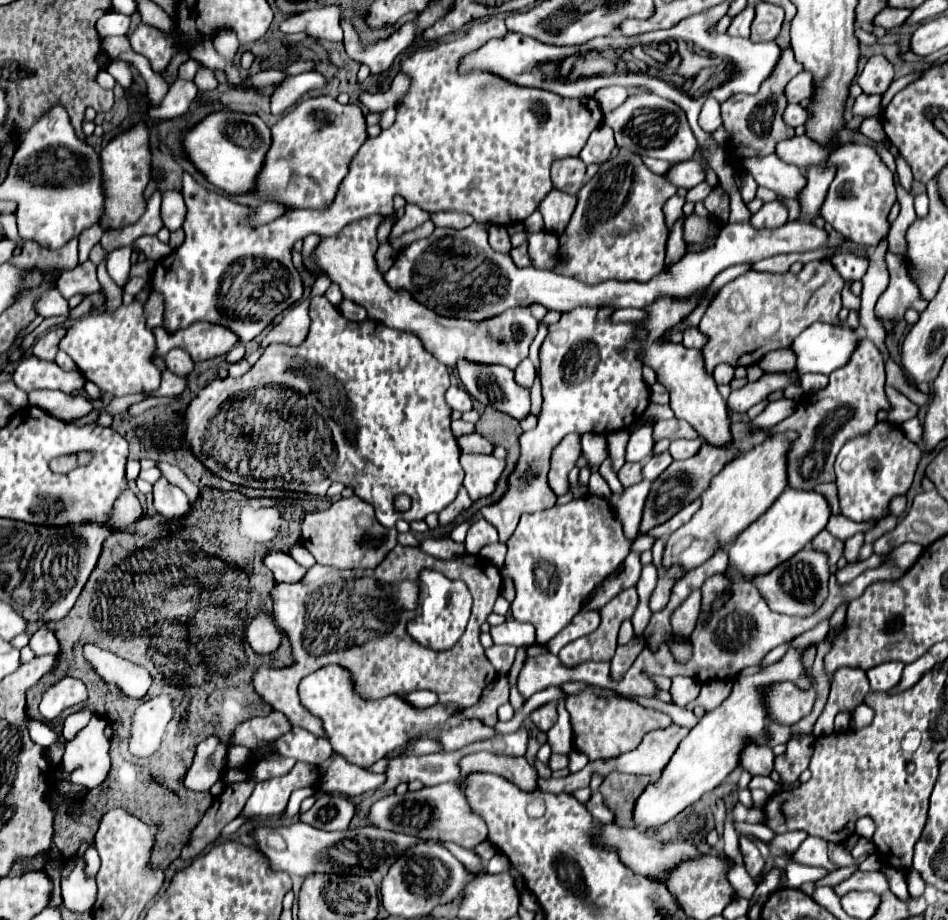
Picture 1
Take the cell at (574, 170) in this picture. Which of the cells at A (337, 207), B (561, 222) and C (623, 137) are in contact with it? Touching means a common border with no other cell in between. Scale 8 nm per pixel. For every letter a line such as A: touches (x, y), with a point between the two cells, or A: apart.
A: touches (557, 160)
B: touches (564, 191)
C: apart

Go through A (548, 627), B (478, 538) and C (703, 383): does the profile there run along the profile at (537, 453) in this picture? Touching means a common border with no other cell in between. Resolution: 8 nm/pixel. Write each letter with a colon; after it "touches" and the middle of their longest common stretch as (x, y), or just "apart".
A: touches (523, 514)
B: touches (491, 524)
C: touches (643, 353)

